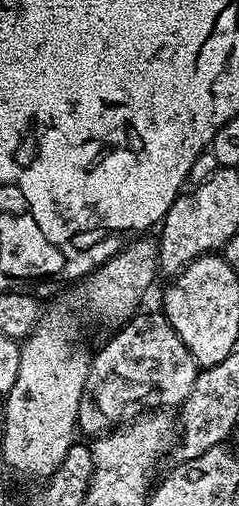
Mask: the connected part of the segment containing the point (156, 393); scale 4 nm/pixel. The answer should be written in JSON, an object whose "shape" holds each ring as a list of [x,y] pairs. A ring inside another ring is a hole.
{"shape":[[[160,311],[144,312],[125,321],[98,352],[92,353],[83,398],[79,398],[77,427],[82,437],[96,438],[112,432],[122,423],[121,412],[140,404],[146,404],[149,410],[176,409],[195,386],[199,365],[191,350],[183,346],[183,338],[175,334],[171,322]]]}

